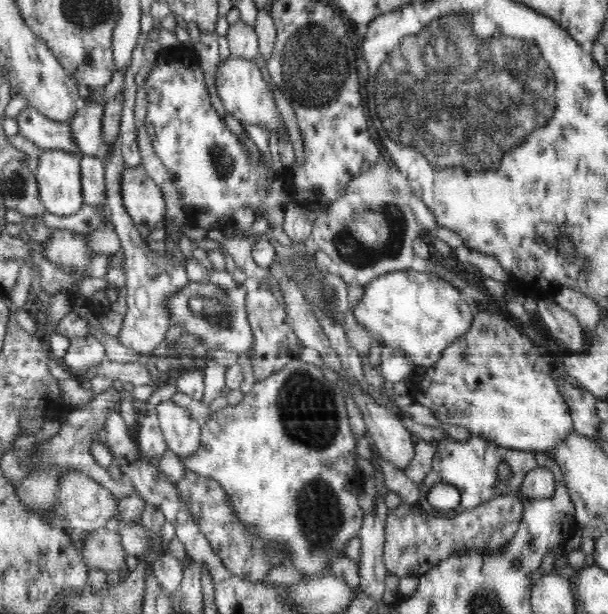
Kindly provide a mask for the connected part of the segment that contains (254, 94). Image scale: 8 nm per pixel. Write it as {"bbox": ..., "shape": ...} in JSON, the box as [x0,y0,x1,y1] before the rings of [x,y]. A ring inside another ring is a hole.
{"bbox":[215,56,286,135],"shape":[[[230,56],[226,62],[219,64],[215,75],[215,87],[225,110],[242,124],[263,126],[270,131],[283,135],[286,127],[283,117],[277,111],[277,105],[271,90],[263,80],[263,73],[254,60]]]}

